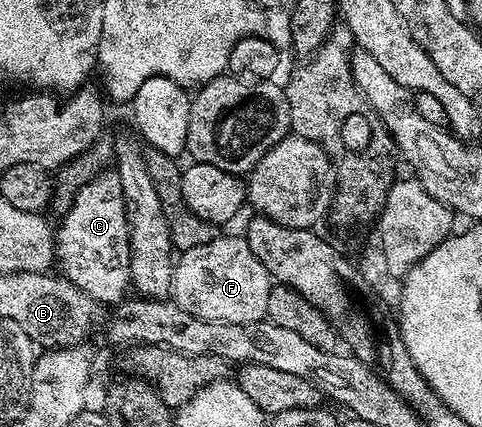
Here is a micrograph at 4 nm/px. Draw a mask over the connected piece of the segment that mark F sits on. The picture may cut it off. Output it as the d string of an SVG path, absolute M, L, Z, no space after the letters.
M217 235L210 243L185 249L175 258L170 297L182 311L198 319L245 325L267 318L273 284L243 236Z

